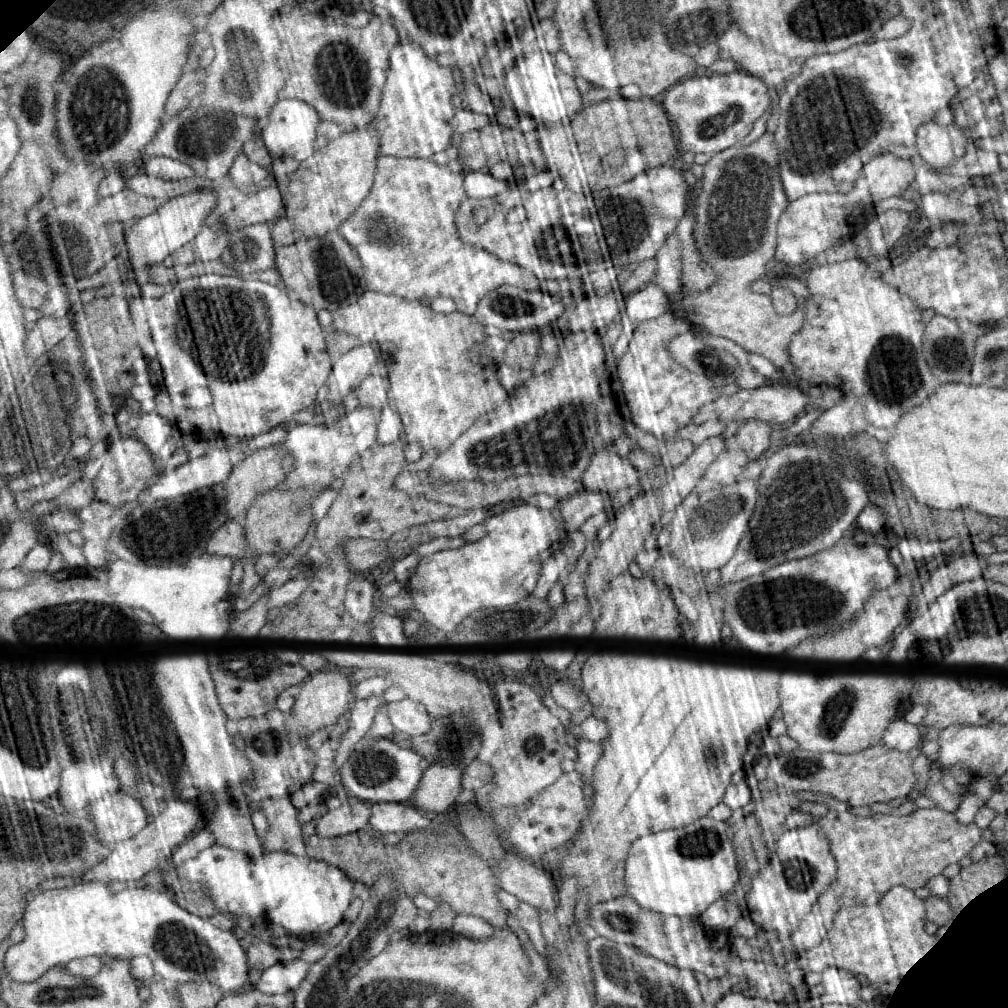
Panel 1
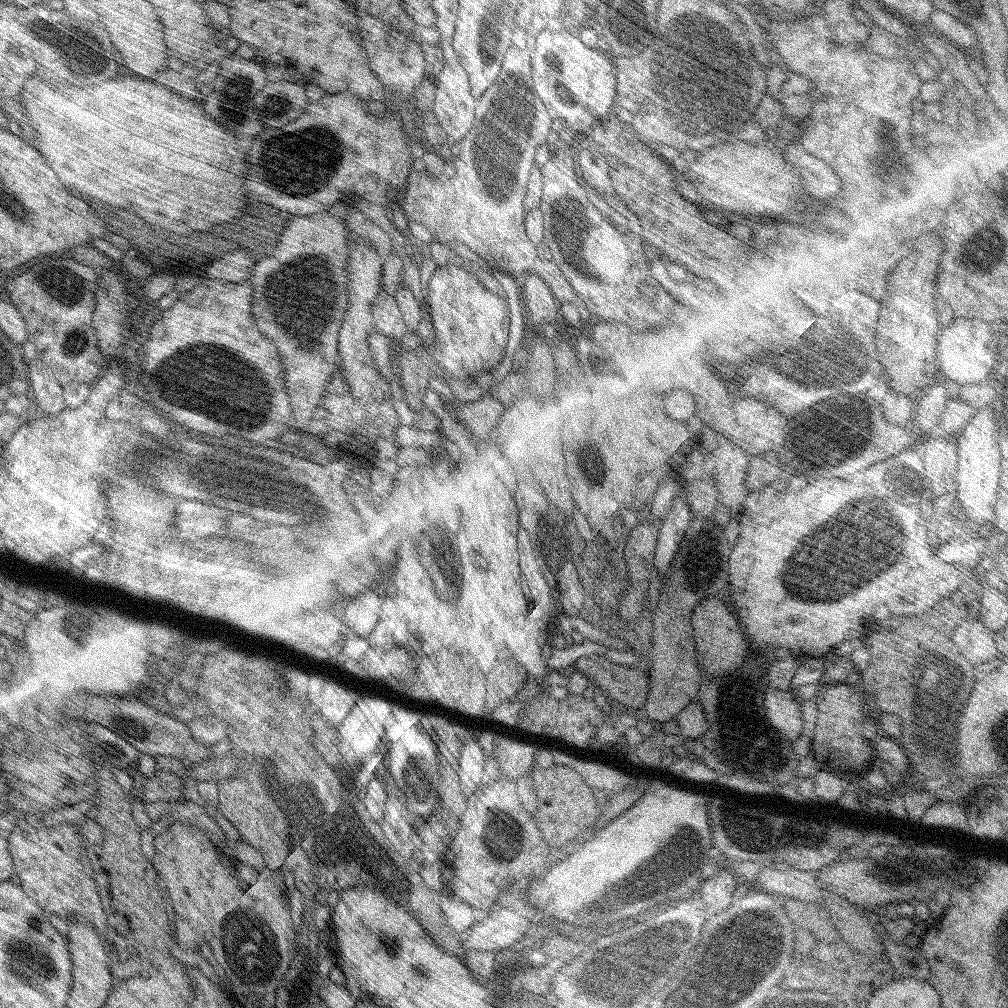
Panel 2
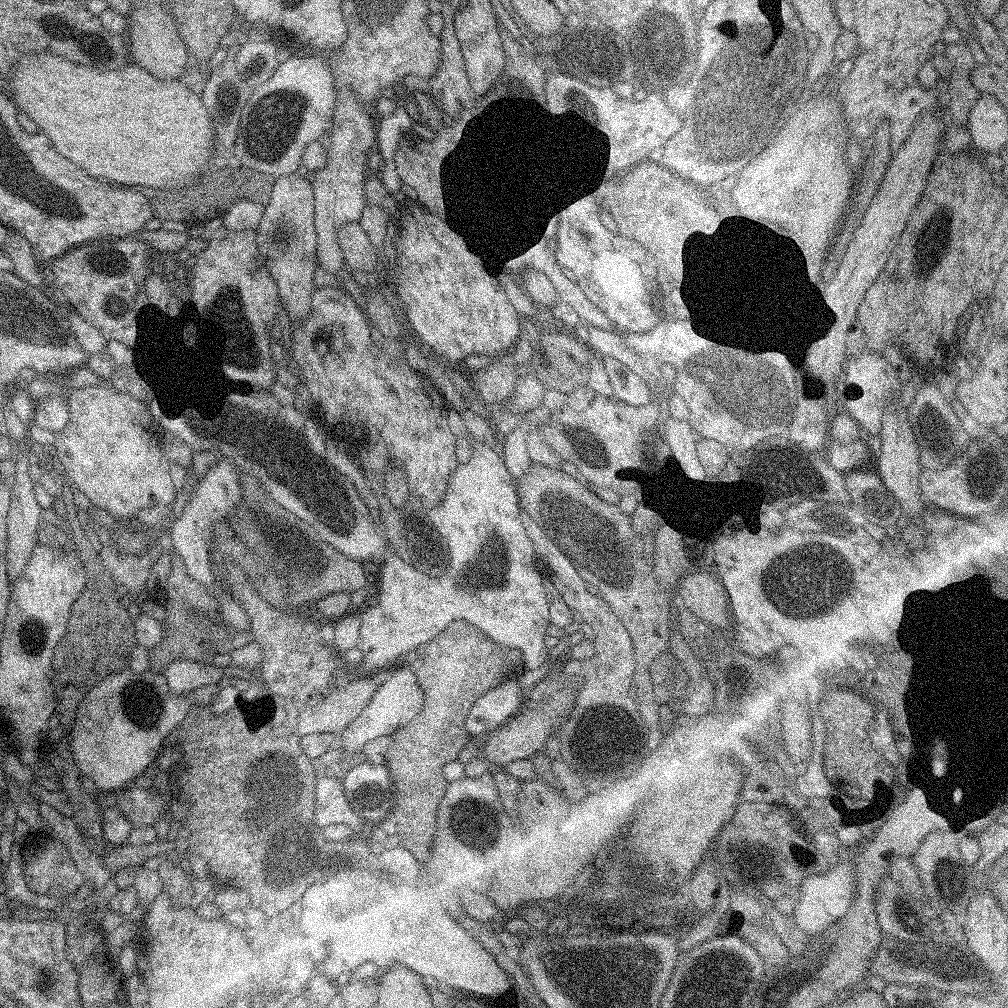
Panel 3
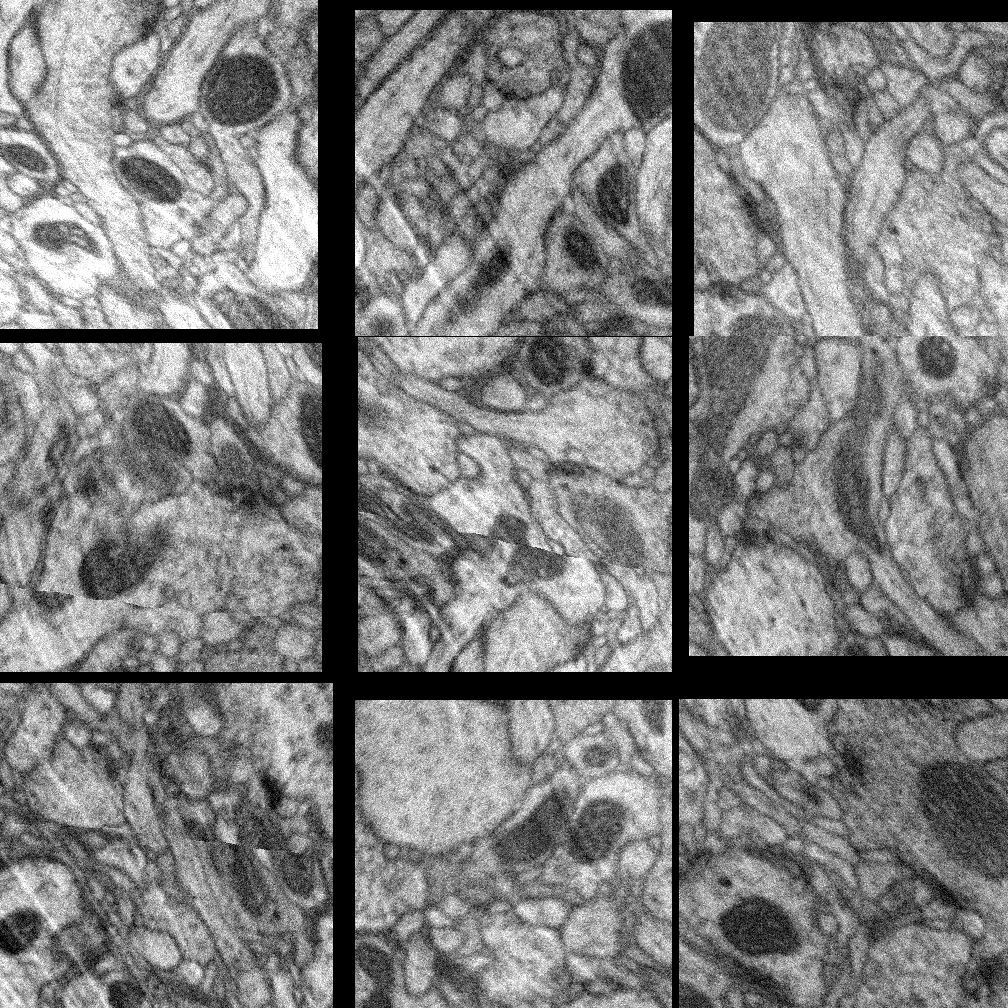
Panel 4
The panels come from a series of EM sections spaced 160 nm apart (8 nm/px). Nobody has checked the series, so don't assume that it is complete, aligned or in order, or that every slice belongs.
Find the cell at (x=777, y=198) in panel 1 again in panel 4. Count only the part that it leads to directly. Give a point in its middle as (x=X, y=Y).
(x=834, y=494)

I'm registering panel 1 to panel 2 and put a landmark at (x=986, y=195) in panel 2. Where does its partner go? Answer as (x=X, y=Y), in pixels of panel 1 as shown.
(x=369, y=6)

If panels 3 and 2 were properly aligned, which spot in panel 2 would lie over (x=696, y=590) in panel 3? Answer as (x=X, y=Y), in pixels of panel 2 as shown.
(x=693, y=605)

